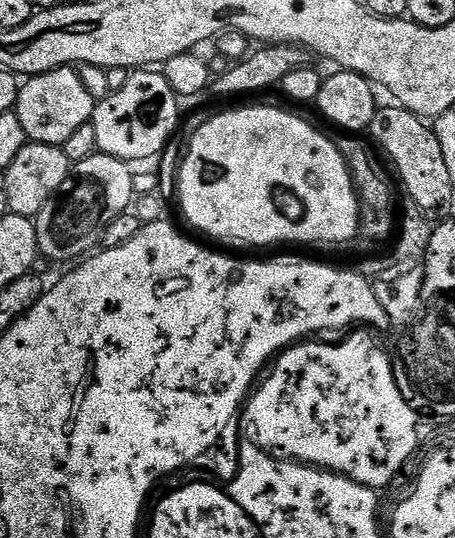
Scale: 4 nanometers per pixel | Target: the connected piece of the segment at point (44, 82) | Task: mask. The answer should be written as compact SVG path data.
M67 66L29 77L18 89L16 111L20 123L24 125L27 141L60 146L68 142L68 138L72 138L72 133L80 130L80 126L91 123L95 103L80 82L77 71Z

